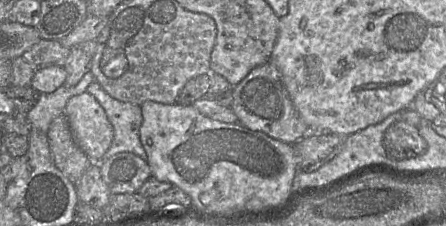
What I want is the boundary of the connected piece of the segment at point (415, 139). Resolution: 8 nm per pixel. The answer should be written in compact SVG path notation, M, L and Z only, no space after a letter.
M396 120L384 132L383 146L390 158L403 160L425 152L427 142L418 128L403 120Z

